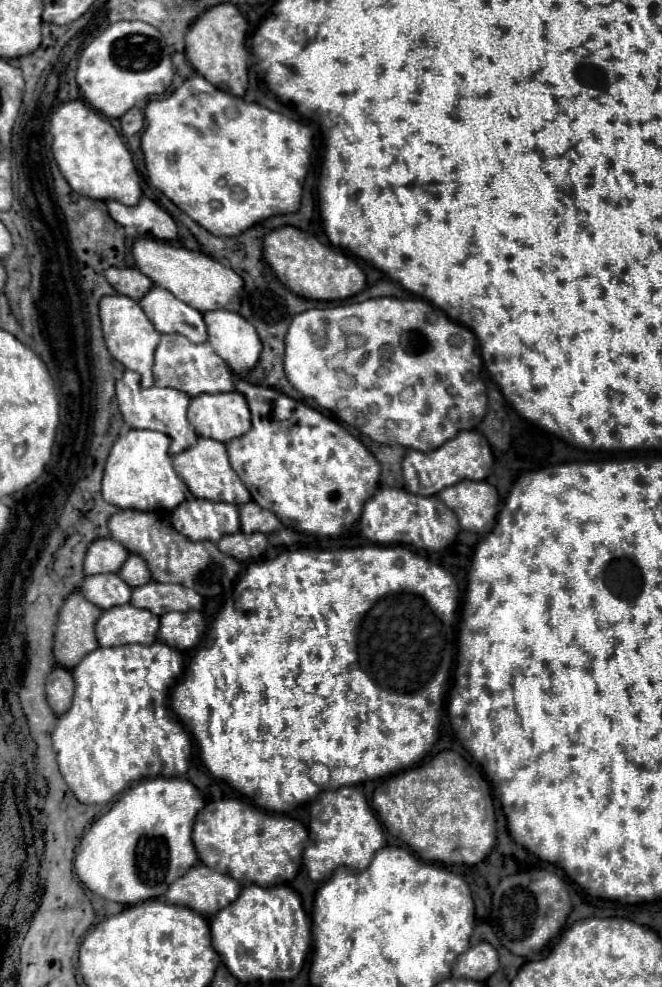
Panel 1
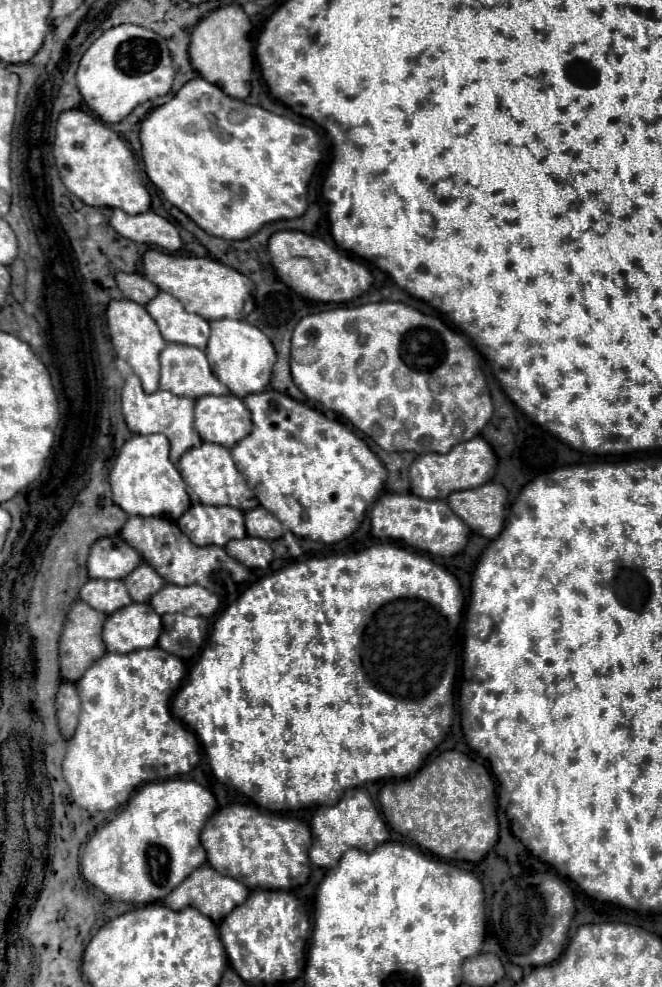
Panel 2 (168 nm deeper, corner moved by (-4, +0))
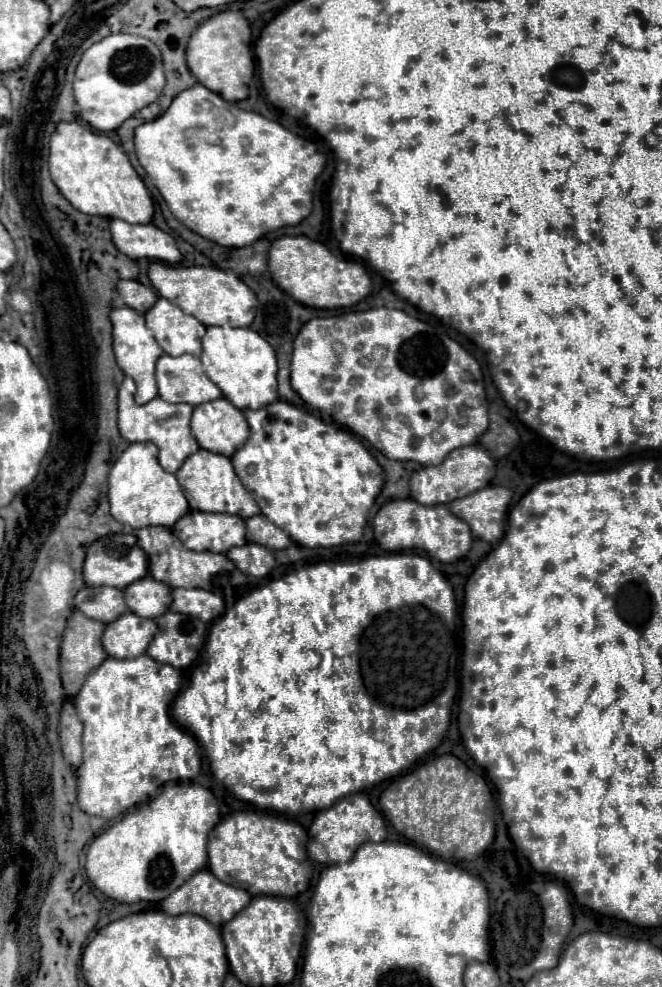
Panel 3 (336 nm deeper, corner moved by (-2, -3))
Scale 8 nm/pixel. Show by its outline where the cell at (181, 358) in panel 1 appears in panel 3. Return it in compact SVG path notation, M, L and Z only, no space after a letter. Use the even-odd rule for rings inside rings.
M161 355L157 361L159 397L167 403L201 405L221 397L219 387L205 375L201 359L195 355Z

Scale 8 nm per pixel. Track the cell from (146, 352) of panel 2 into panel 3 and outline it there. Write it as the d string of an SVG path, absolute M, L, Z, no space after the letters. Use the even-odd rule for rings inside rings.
M115 307L109 313L109 319L113 323L113 351L115 351L115 359L117 365L121 367L121 371L125 375L129 375L135 385L137 385L137 393L135 393L135 401L137 403L147 403L149 399L157 397L157 379L155 379L155 363L157 359L163 355L163 349L159 347L159 343L155 341L153 333L147 329L143 315L139 315L137 311L133 311L131 307Z

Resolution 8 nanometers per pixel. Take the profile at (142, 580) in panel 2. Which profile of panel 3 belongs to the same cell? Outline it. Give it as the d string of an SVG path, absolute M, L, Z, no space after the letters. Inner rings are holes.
M145 575L133 581L131 585L127 585L123 589L123 595L125 595L127 607L135 615L155 619L169 609L169 603L171 603L169 591L171 591L169 585L153 579L151 575Z

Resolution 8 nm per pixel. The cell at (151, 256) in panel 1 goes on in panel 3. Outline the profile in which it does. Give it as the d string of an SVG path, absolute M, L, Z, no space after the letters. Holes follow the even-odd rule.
M161 261L149 265L149 279L155 291L181 307L187 315L197 317L205 327L209 325L231 325L249 327L255 317L257 297L255 293L233 273L217 267L175 267Z

